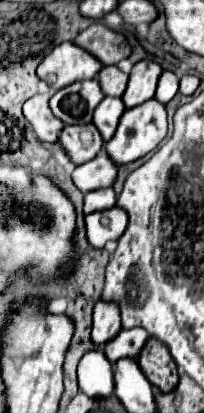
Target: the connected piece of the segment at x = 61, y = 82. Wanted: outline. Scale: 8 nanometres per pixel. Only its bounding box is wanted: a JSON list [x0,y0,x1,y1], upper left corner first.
[37,42,103,90]

